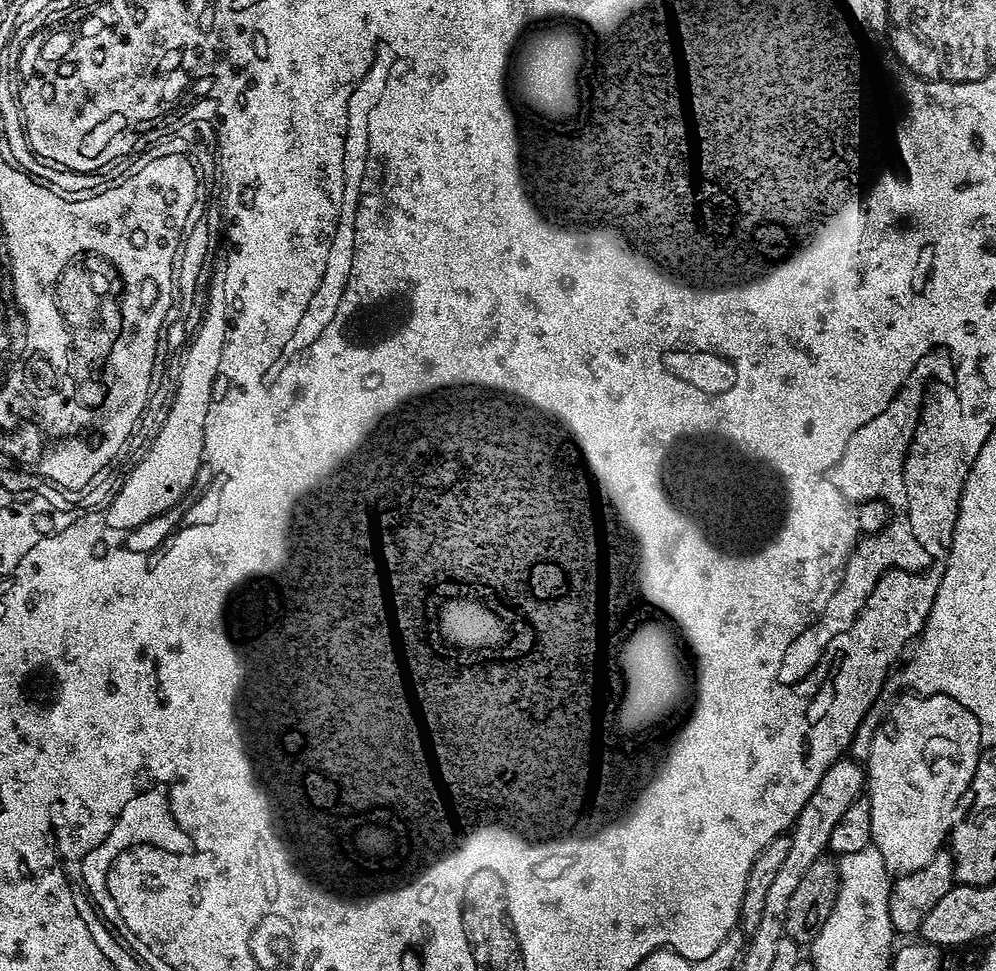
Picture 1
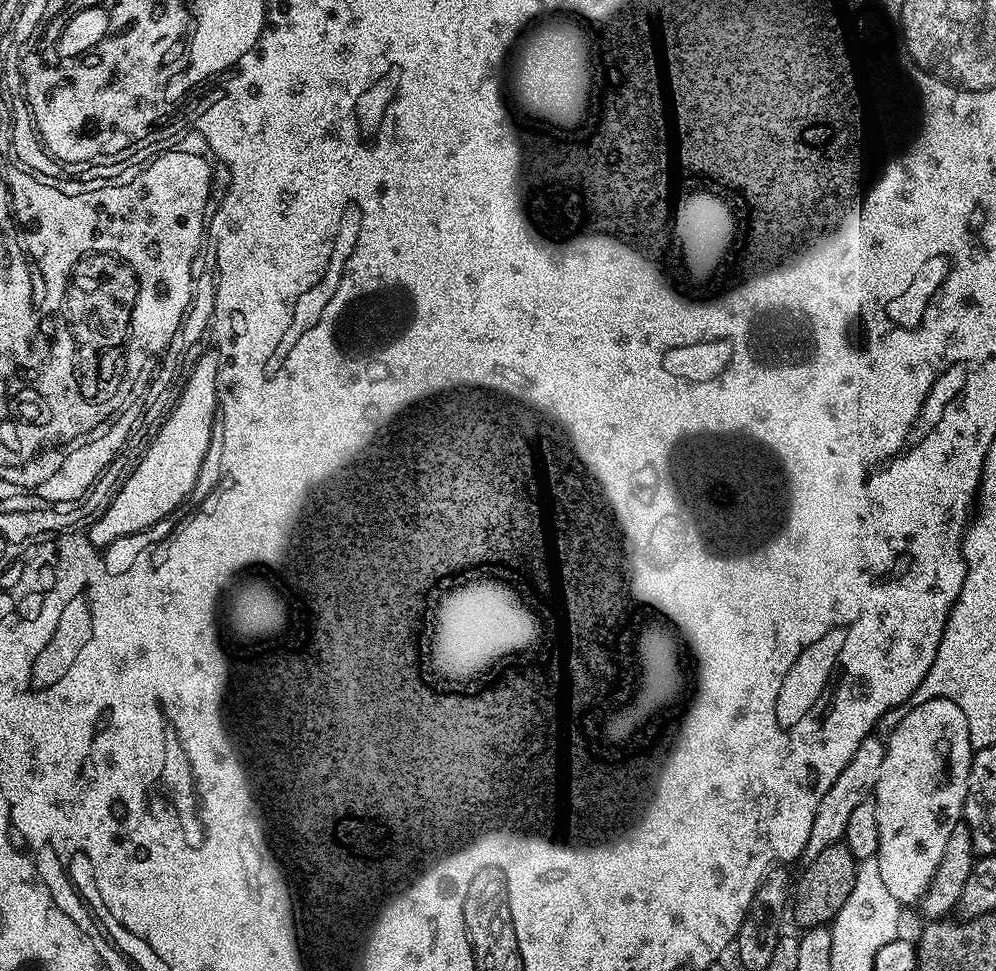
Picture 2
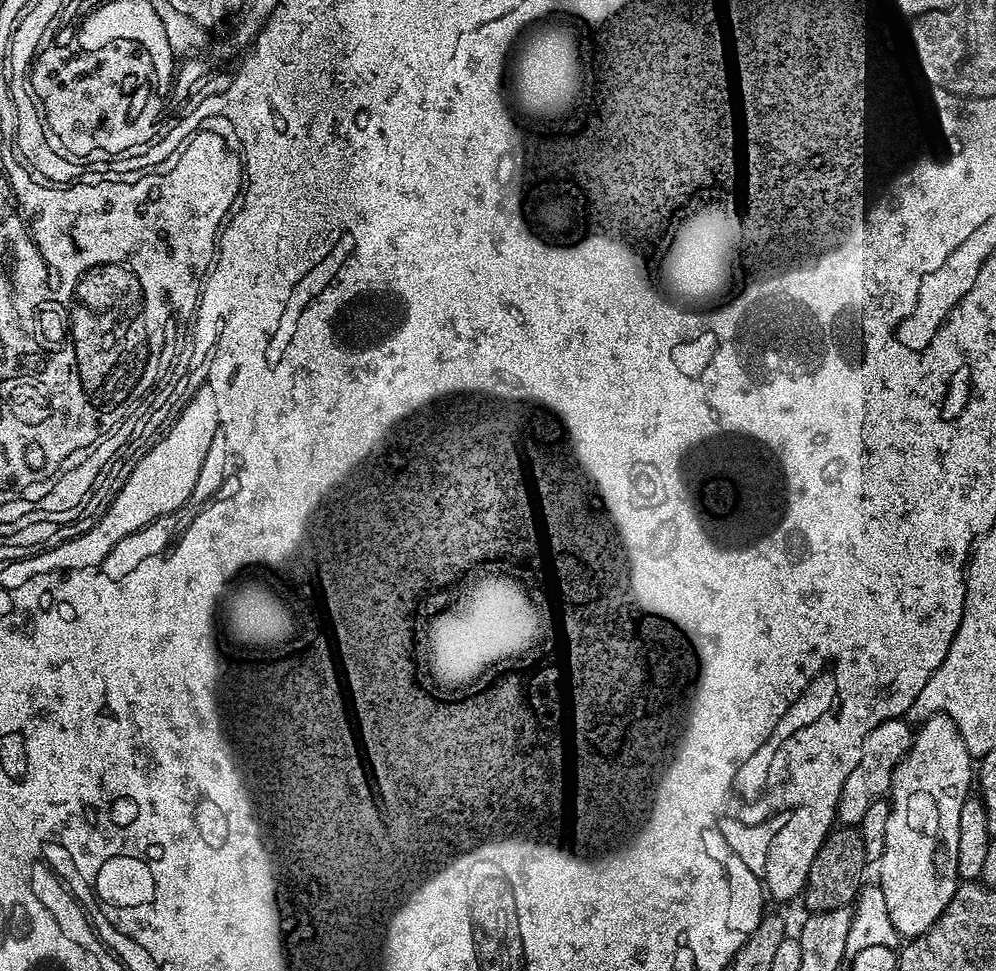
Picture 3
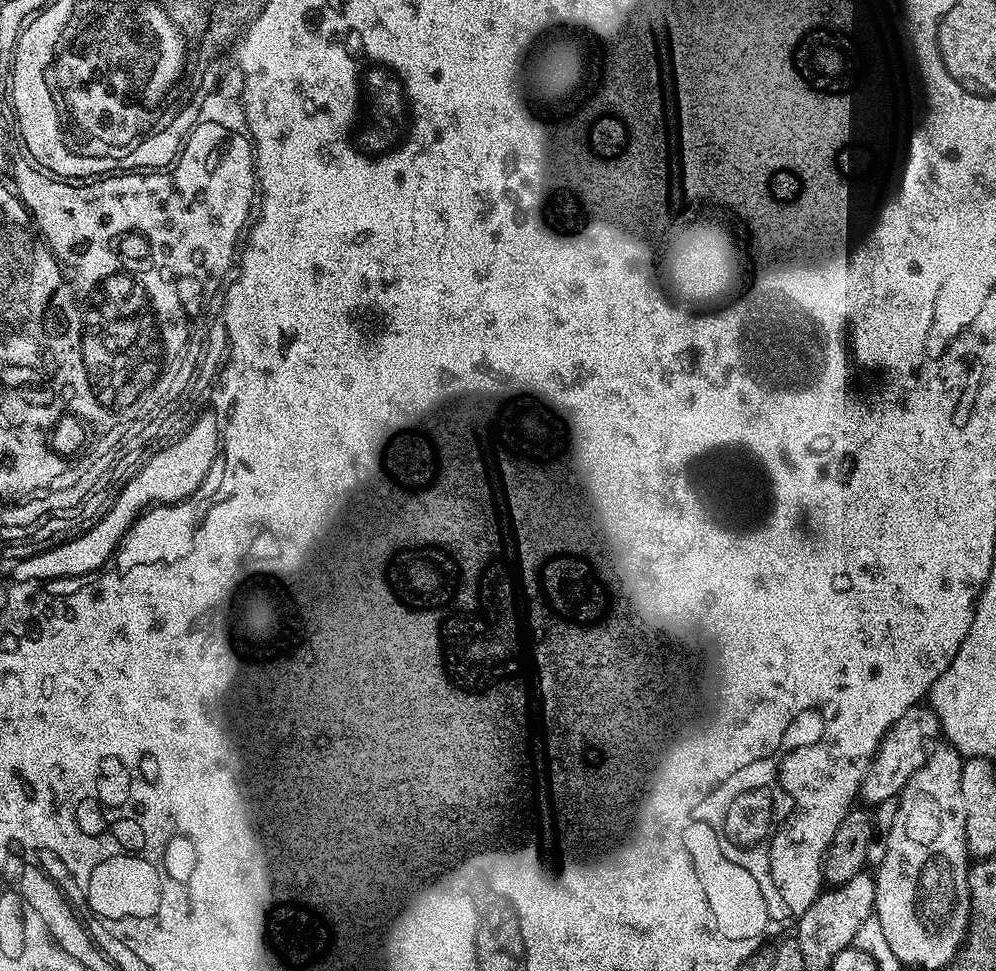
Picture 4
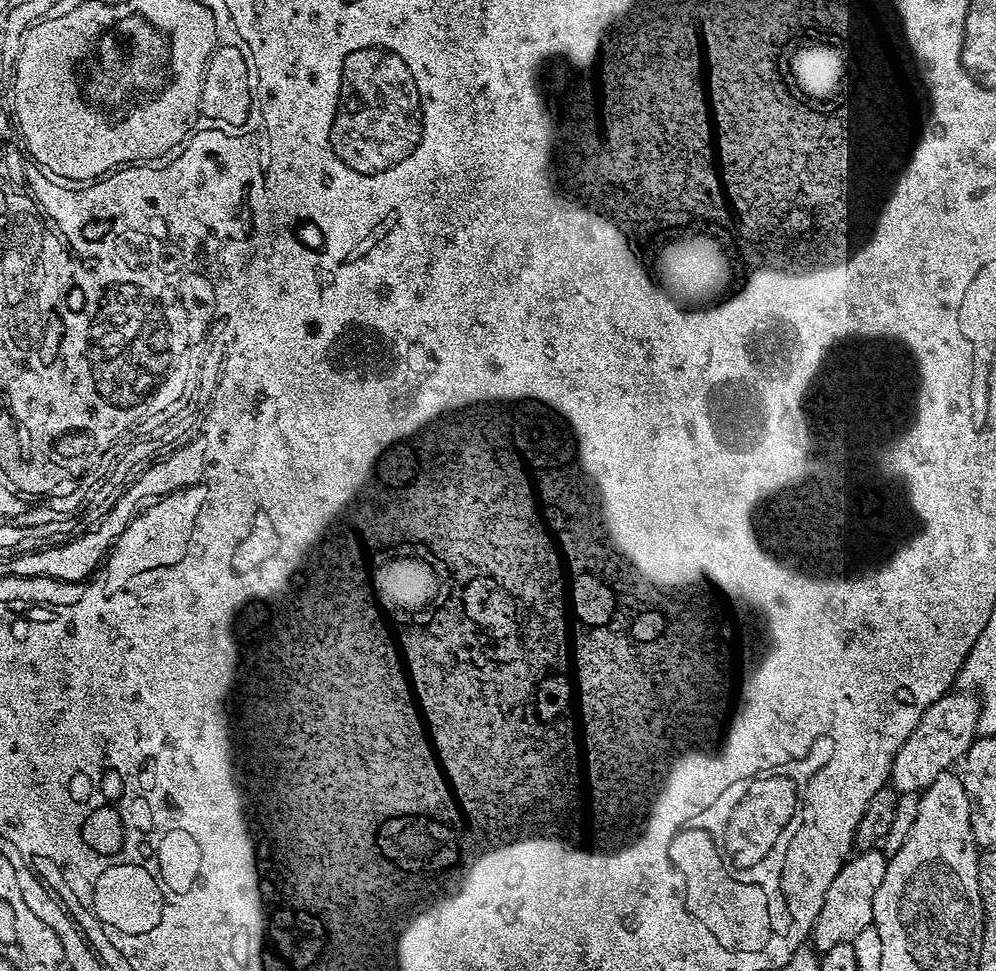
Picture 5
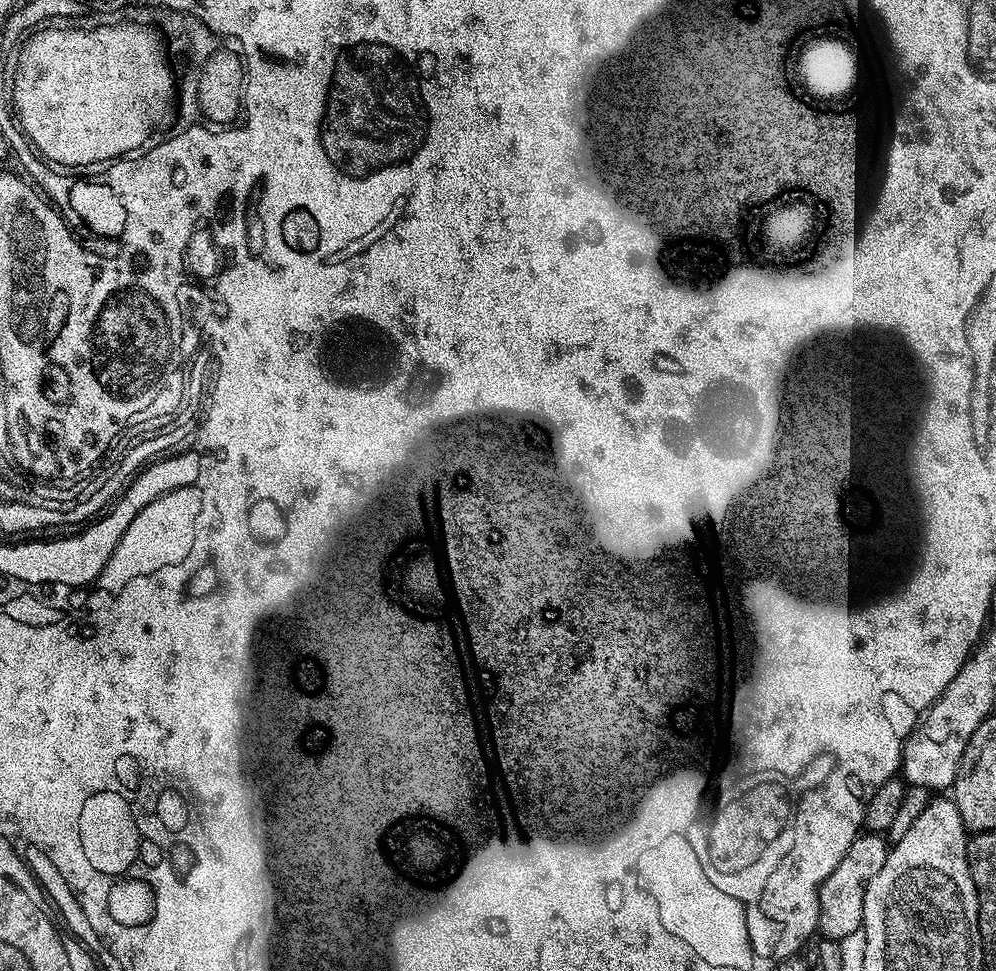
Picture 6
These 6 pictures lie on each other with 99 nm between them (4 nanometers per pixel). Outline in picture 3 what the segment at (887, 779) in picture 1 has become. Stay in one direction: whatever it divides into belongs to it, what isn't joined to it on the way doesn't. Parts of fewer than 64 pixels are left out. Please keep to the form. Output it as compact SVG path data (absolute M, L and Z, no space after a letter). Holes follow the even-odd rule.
M933 714L919 727L912 738L912 749L900 759L892 775L890 807L886 818L886 846L878 862L878 886L886 898L892 925L904 938L915 938L929 932L946 906L950 906L956 885L961 883L958 870L958 818L962 818L962 806L970 795L968 787L974 784L974 757L966 750L966 742L956 723L946 714Z

